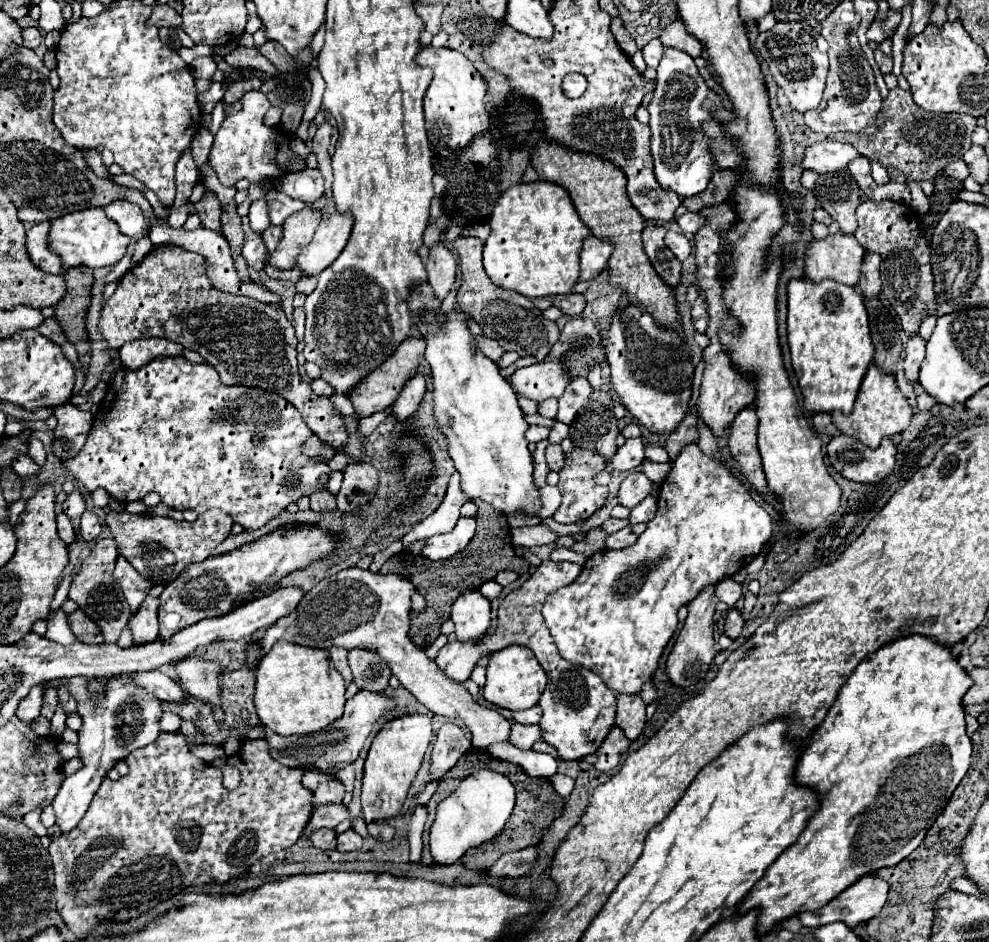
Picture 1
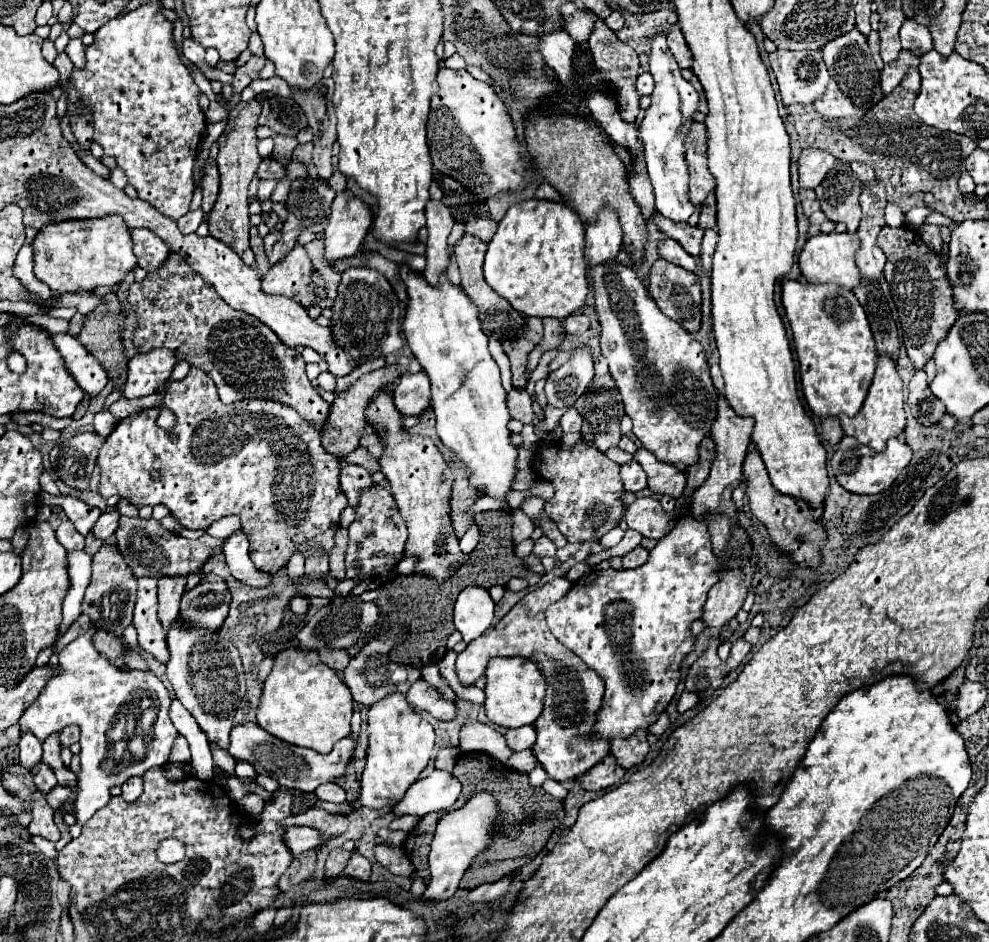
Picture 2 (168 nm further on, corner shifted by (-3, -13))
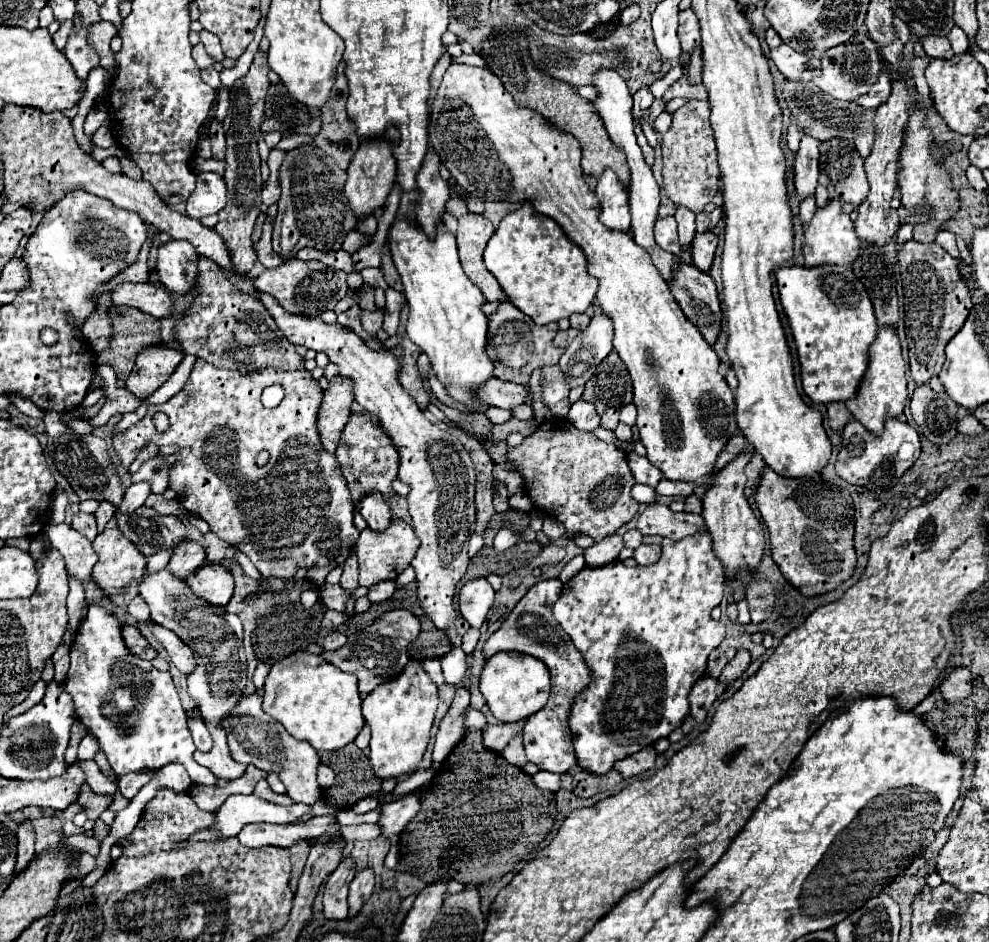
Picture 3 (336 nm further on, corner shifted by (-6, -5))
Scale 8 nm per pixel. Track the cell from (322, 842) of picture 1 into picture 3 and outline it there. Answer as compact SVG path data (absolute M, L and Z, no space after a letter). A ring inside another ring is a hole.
M346 856L340 860L338 868L330 872L326 884L324 884L324 916L326 918L346 918L348 916L348 884L354 878L356 864L352 856Z

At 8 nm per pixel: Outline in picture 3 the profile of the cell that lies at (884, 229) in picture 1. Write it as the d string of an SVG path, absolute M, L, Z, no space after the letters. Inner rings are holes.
M912 238L898 246L896 254L904 290L904 320L910 370L914 382L920 386L926 384L930 376L940 372L944 364L944 346L962 328L972 308L972 300L966 284L958 274L958 260L938 244L922 244Z

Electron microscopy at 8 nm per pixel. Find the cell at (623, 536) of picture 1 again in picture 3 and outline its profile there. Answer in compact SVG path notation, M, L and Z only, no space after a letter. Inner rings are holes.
M642 544L642 546L638 546L636 550L634 550L634 560L638 562L638 564L652 564L652 562L656 562L658 558L660 558L660 546L656 546L656 544Z

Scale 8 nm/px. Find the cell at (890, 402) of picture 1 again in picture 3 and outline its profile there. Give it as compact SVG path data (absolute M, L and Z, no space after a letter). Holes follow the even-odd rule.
M880 328L874 344L870 346L870 364L858 388L856 400L846 402L846 408L858 422L866 426L866 430L870 430L872 434L882 434L886 418L898 418L906 406L906 398L906 364L902 358L900 340L894 328Z

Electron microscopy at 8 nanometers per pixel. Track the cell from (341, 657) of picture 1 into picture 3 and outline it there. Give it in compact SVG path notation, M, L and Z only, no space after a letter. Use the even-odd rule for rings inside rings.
M332 632L330 636L326 636L326 640L322 642L324 650L338 650L346 644L346 636L342 632Z

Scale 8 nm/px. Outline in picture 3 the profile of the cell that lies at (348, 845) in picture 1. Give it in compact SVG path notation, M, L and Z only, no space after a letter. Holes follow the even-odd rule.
M364 868L350 882L350 894L348 894L350 916L354 916L360 910L360 906L370 898L372 890L374 890L374 870L372 868Z

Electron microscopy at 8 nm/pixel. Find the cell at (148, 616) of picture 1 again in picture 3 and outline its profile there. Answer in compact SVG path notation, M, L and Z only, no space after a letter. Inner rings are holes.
M184 542L180 544L170 562L168 562L168 570L172 574L178 574L178 578L188 578L190 574L194 574L194 570L198 570L206 560L206 552L200 544L194 542Z

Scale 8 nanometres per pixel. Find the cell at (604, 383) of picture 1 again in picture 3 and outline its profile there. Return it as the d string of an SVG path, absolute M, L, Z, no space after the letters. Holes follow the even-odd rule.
M510 302L502 304L494 312L494 316L490 316L490 324L488 324L488 354L494 360L494 376L516 384L528 384L530 372L534 368L558 364L565 349L556 348L552 344L552 338L556 332L558 332L556 322L538 326L536 322L530 320L530 316L522 314L522 310L518 310L514 304Z

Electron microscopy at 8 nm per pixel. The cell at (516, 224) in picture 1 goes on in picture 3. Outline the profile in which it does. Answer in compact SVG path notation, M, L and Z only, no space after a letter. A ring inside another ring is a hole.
M532 202L502 218L484 250L484 264L500 282L508 300L536 324L558 322L574 312L586 312L594 302L598 280L586 270L586 256L550 216L538 214Z

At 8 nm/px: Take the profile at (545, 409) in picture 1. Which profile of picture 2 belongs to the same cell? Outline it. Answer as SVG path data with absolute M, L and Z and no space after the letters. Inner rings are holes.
M515 388L509 390L507 392L507 408L509 408L511 418L515 418L523 424L529 424L537 418L533 404L531 404L531 396L527 390L515 390Z

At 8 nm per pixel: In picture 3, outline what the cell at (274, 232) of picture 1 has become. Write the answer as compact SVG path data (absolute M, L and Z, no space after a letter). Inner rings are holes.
M304 144L298 146L294 150L290 150L280 166L280 188L282 188L282 196L278 200L278 214L276 214L276 222L274 222L274 234L272 234L272 244L274 250L282 256L282 258L292 258L300 248L316 248L322 252L330 252L330 250L338 250L342 246L344 236L356 228L356 218L348 206L348 200L342 192L346 182L346 172L340 170L336 166L336 162L332 158L328 158L326 154L322 154L322 150L318 150L314 144Z

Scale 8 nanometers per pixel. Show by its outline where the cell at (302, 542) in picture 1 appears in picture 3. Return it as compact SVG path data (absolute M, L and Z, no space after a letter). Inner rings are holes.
M214 562L202 564L192 576L186 578L186 584L194 590L194 594L214 606L226 606L234 592L232 574Z

